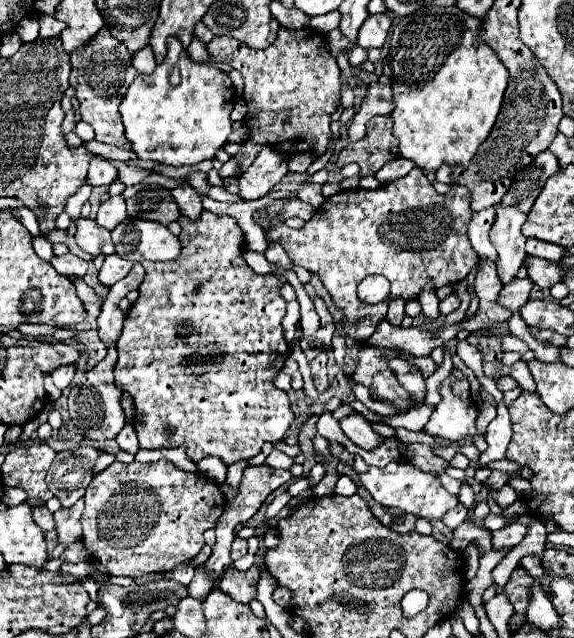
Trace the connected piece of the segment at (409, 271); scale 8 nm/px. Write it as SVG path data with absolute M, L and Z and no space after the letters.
M413 168L407 176L377 190L355 188L337 192L335 196L327 198L319 206L319 210L315 210L313 218L305 222L303 228L293 230L285 222L279 222L267 228L265 236L269 242L281 244L293 264L303 266L319 276L329 296L333 298L333 304L343 312L341 324L345 334L357 342L363 342L375 332L375 328L387 314L387 302L365 304L357 298L355 290L365 276L383 274L391 282L391 298L403 298L405 302L409 302L419 296L419 292L425 288L425 282L433 282L433 288L455 284L463 280L479 262L479 256L475 256L475 250L471 248L467 236L467 224L471 220L469 200L469 190L463 186L451 186L449 194L445 196L437 194L425 172L421 168Z

